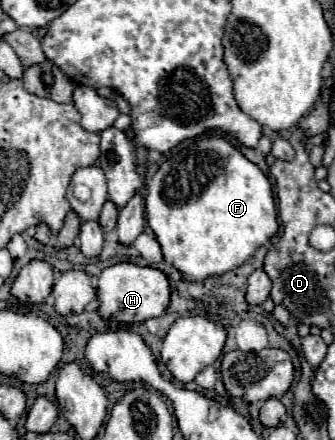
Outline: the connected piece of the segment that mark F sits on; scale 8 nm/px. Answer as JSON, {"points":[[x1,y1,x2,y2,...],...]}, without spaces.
{"points":[[212,134,184,140,174,148,170,160,174,164,162,164,146,184,146,220,162,246,164,260,178,268,184,278,202,282,208,276,230,272,278,232,274,194,268,176,224,136]]}

